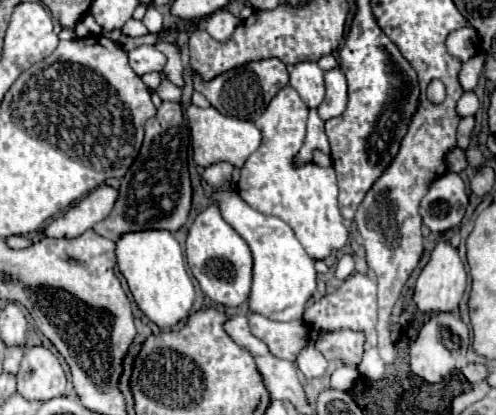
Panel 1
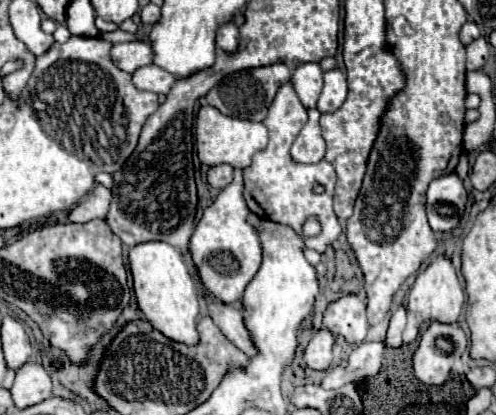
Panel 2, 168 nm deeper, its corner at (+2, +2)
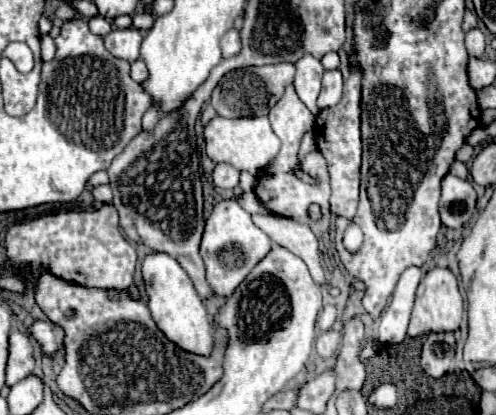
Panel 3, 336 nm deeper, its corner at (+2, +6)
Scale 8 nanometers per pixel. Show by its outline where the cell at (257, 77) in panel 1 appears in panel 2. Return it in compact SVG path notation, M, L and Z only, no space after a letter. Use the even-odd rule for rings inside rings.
M272 64L272 66L262 66L262 68L250 68L242 72L234 72L226 76L218 86L214 86L208 94L206 100L210 106L218 108L222 114L232 116L232 118L242 118L242 120L264 120L266 112L278 92L278 88L290 80L290 70L284 64Z

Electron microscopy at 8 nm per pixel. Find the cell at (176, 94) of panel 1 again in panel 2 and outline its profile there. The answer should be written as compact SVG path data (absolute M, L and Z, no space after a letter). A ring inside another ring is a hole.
M148 64L148 66L142 66L138 68L134 74L132 74L132 82L138 90L150 90L150 92L156 92L156 94L168 94L170 86L176 82L172 74L164 72L162 68L154 66L154 64Z

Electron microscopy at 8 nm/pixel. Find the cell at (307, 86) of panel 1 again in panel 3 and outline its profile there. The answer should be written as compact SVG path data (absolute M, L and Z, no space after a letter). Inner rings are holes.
M306 54L302 56L296 64L296 78L294 78L294 88L298 98L306 104L306 108L310 108L310 112L318 114L318 106L316 106L316 98L320 94L320 80L324 74L324 68L320 64L318 58Z

